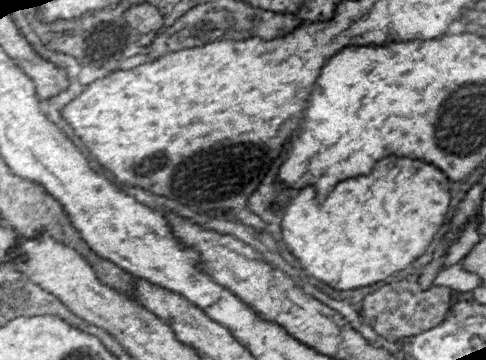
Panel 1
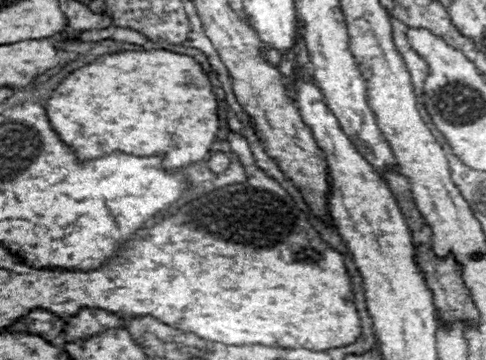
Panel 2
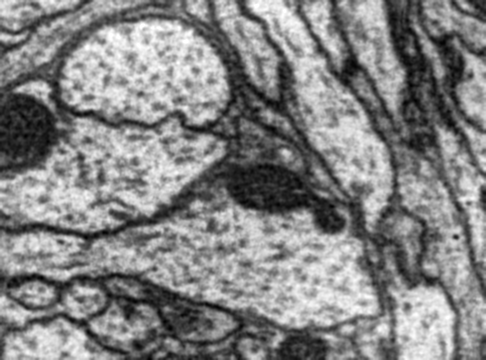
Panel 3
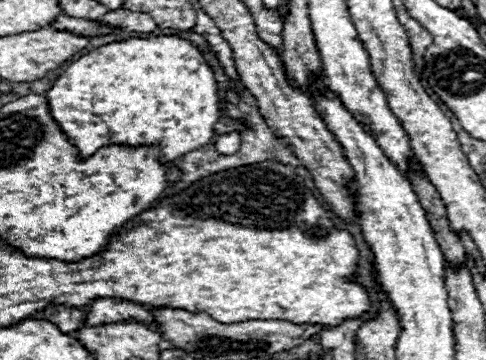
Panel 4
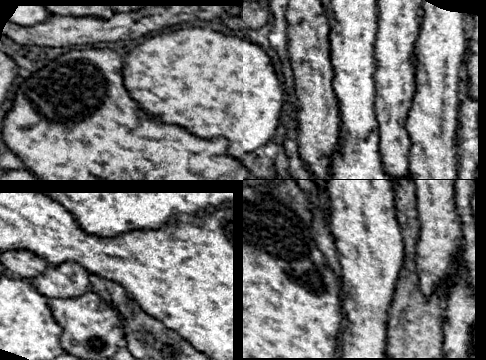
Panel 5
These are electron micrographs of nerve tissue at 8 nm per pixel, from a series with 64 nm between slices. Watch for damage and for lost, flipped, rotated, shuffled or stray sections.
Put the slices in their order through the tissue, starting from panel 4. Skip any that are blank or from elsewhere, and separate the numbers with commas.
4, 2, 1, 5, 3

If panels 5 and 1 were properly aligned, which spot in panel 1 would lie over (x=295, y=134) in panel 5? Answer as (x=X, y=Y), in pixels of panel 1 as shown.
(x=264, y=257)

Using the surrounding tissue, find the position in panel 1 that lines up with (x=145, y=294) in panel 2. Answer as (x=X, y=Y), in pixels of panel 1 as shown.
(x=280, y=55)

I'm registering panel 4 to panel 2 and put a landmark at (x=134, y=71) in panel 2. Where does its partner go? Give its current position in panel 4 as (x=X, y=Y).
(x=138, y=57)

